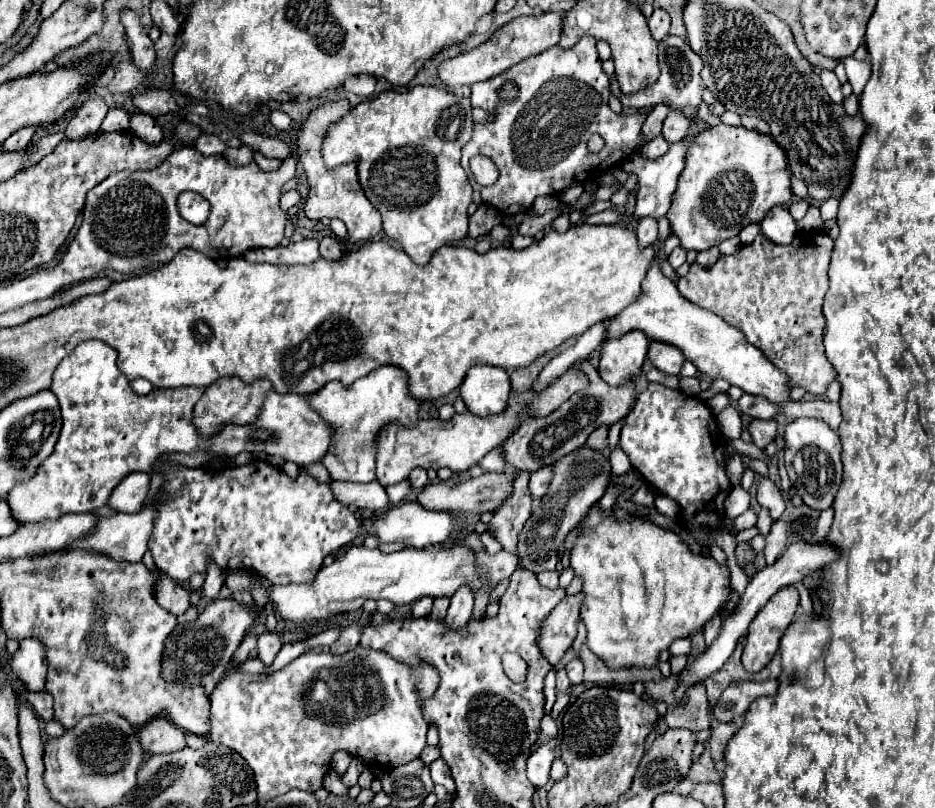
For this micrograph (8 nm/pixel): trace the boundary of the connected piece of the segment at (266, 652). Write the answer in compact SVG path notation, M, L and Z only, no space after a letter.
M271 632L269 634L261 634L257 648L259 648L259 656L257 658L261 662L265 662L265 666L271 666L275 656L277 656L277 652L281 650L281 638L279 638L279 634L271 634Z

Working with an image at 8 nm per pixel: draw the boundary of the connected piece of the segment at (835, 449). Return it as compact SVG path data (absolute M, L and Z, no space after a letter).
M799 418L785 428L785 466L795 492L803 498L805 506L813 510L827 510L841 484L841 442L837 432L827 422L815 418Z

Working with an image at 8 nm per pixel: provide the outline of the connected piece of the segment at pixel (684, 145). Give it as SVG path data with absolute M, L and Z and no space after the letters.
M681 140L677 144L671 144L669 152L657 160L647 162L647 158L641 158L639 154L632 155L620 165L628 173L635 173L639 176L639 190L637 190L637 206L635 206L635 218L651 216L655 220L663 218L671 206L671 194L677 188L677 178L685 166L685 152L689 148L689 140Z

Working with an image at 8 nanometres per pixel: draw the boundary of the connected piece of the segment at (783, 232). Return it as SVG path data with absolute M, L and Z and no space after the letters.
M775 206L763 218L761 232L777 244L791 244L797 234L797 222L791 218L785 206Z

